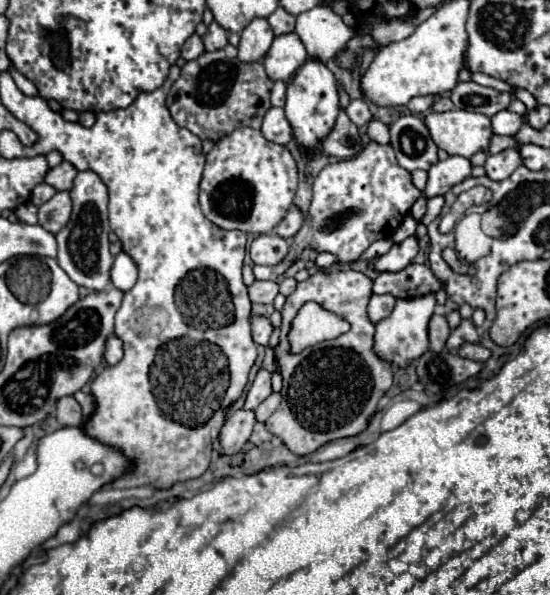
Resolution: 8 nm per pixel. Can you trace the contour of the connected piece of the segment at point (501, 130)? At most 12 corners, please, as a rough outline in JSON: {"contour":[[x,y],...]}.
{"contour":[[504,109],[492,117],[496,135],[516,135],[522,117]]}

